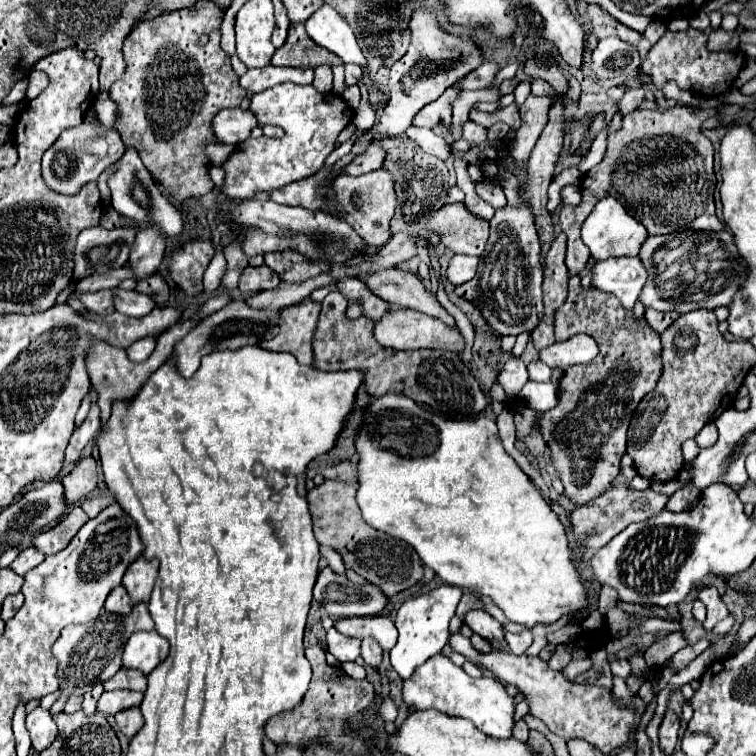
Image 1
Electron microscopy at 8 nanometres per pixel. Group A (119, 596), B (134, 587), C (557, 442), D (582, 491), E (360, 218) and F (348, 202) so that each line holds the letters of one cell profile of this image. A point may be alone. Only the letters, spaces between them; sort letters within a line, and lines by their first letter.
A
B
C D
E F

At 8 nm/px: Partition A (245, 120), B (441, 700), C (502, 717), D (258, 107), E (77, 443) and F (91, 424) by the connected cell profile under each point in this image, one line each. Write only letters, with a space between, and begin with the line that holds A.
A
B C
D
E F

